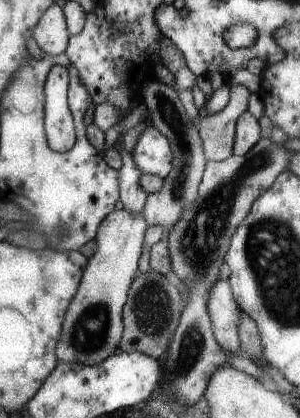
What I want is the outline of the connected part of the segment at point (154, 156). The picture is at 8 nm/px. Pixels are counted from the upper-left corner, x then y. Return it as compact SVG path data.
M147 125L132 149L143 174L165 177L174 169L174 151L171 142L153 125Z

